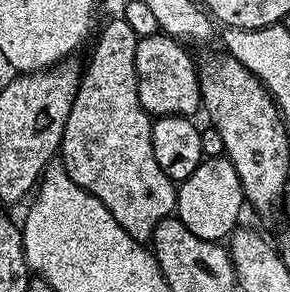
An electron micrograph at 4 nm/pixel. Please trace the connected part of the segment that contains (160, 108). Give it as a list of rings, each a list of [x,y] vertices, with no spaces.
[[[164,34],[140,36],[137,42],[137,90],[141,98],[141,106],[152,117],[190,116],[196,115],[201,108],[199,94],[200,73],[197,64],[183,48],[178,39]]]

